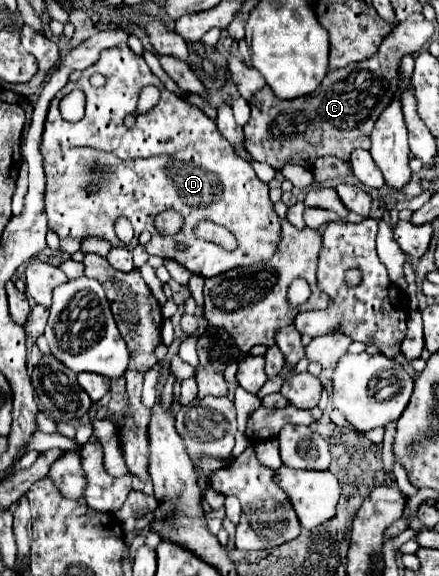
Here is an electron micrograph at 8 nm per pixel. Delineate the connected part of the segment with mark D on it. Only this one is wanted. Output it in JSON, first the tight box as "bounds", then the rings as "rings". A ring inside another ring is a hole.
{"bounds":[42,44,282,276],"rings":[[[120,44],[114,48],[104,50],[96,63],[98,73],[106,78],[106,86],[92,88],[90,86],[90,72],[84,72],[80,80],[68,82],[50,102],[46,126],[42,134],[42,158],[44,158],[44,174],[46,174],[46,194],[44,194],[44,206],[46,206],[46,218],[48,228],[58,234],[58,238],[78,238],[80,242],[86,238],[106,238],[112,246],[126,246],[128,250],[134,250],[140,242],[138,236],[142,232],[150,232],[150,242],[144,244],[148,254],[160,256],[164,260],[176,260],[178,264],[186,266],[196,276],[218,276],[226,270],[238,268],[238,266],[254,266],[262,264],[268,258],[274,256],[274,250],[278,250],[278,242],[282,240],[282,228],[280,218],[274,212],[274,204],[268,198],[268,184],[262,182],[252,164],[238,158],[232,150],[232,144],[218,134],[216,122],[210,120],[202,110],[196,106],[186,104],[180,96],[168,92],[164,84],[150,72],[148,64],[142,56],[136,56],[126,44]],[[148,84],[154,84],[160,88],[160,102],[148,110],[146,114],[136,116],[136,124],[128,130],[122,122],[126,114],[134,114],[138,108],[138,96],[140,90]],[[72,90],[82,90],[86,94],[86,114],[80,122],[64,122],[58,112],[58,102],[70,94]],[[174,210],[184,218],[184,226],[180,232],[168,236],[160,234],[154,226],[156,212]],[[118,218],[128,218],[134,226],[134,240],[130,244],[124,244],[118,240],[114,232],[114,224]],[[198,220],[212,220],[224,228],[228,228],[238,248],[234,252],[224,250],[222,246],[206,240],[198,240],[192,232]],[[180,242],[186,248],[176,250],[174,244]]]}

